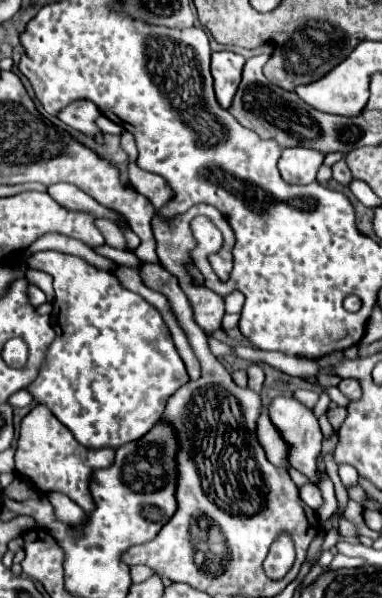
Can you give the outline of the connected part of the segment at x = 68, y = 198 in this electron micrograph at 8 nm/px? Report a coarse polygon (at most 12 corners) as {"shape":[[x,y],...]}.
{"shape":[[68,183],[48,187],[56,203],[70,211],[86,211],[96,219],[108,217],[124,233],[130,251],[140,245],[118,211],[96,203]]}

